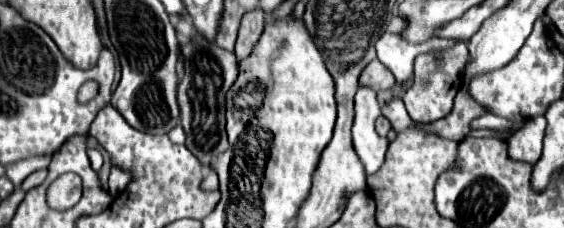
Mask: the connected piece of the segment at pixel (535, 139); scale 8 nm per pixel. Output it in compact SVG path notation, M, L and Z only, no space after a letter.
M545 116L529 118L525 126L509 138L509 154L517 160L535 164L542 154L545 126Z

